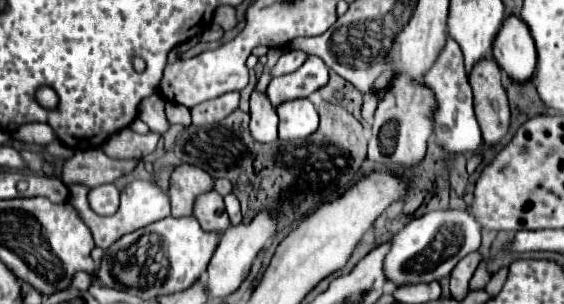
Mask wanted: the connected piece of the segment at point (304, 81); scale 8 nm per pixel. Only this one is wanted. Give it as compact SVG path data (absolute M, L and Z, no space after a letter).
M307 57L307 63L297 71L281 77L273 77L267 87L267 97L273 107L281 105L283 101L309 97L313 91L321 89L329 79L329 71L319 57Z

